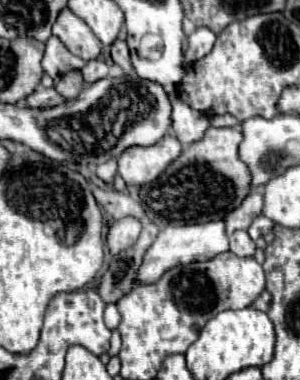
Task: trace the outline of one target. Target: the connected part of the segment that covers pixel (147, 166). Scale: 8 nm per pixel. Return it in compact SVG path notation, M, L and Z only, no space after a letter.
M165 135L151 147L129 147L119 157L119 175L127 185L151 183L177 155L181 155L181 151L183 145L175 135Z

